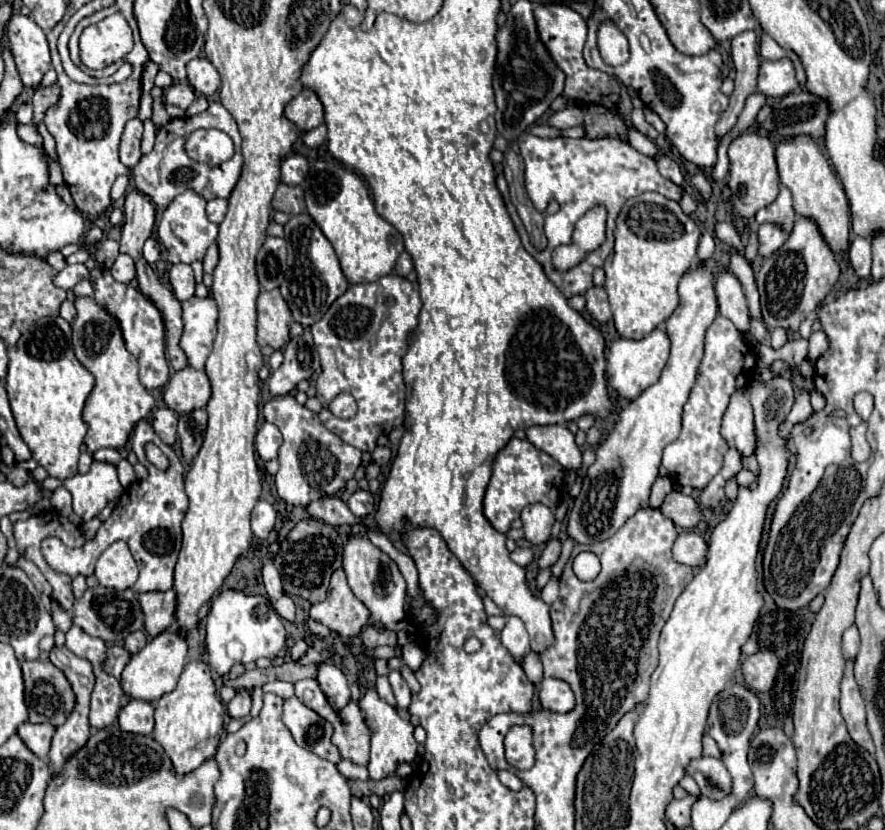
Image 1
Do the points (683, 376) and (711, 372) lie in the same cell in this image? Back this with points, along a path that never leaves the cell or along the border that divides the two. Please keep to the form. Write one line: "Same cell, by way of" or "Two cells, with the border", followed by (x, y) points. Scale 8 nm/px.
Two cells, with the border (663, 453), (664, 449), (680, 436), (682, 430), (682, 411), (689, 399), (689, 394), (695, 385), (699, 368), (702, 365), (706, 333), (718, 315)

